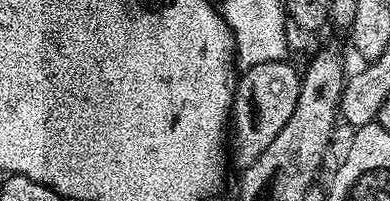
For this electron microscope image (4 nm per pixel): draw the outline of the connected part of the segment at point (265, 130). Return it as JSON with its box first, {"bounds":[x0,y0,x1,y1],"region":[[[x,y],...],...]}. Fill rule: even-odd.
{"bounds":[229,59,300,169],"region":[[[286,59],[261,62],[261,66],[246,69],[235,85],[235,101],[231,107],[229,125],[229,156],[236,169],[247,168],[269,147],[269,142],[285,130],[285,122],[293,115],[299,97],[300,69],[287,64]],[[247,107],[255,111],[255,128],[247,128]]]}

